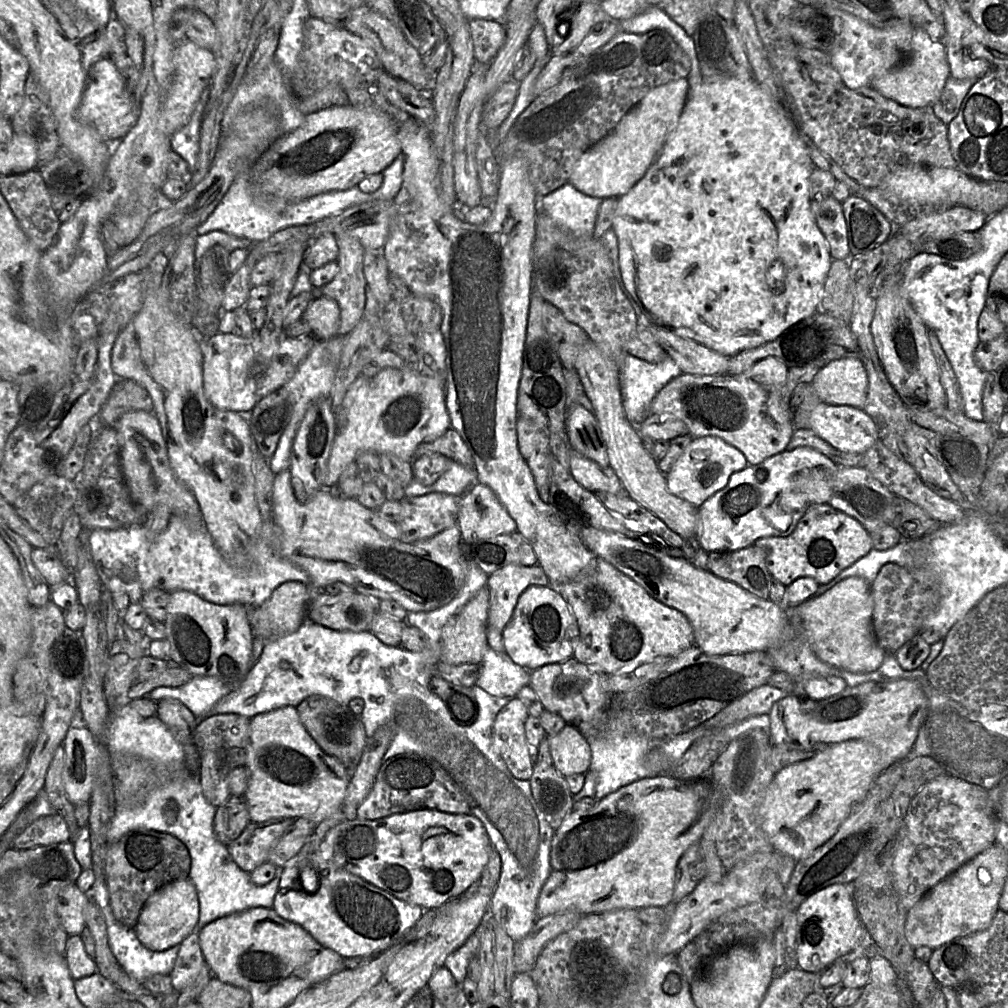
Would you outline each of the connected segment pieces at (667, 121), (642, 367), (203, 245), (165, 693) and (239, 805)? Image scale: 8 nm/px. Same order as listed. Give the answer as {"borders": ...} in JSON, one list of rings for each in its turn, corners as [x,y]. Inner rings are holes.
{"borders":[[[[686,78],[650,90],[606,136],[582,154],[573,167],[570,183],[580,192],[602,201],[629,192],[657,159],[666,139],[676,129],[688,91]]],[[[627,353],[622,359],[619,387],[622,407],[629,423],[637,427],[648,416],[656,394],[672,379],[683,374],[669,356],[657,363],[650,363]]],[[[222,231],[197,236],[195,247],[196,288],[224,291],[230,271],[228,256],[237,248],[250,248],[253,242]]],[[[193,677],[179,687],[158,687],[147,695],[153,701],[172,698],[185,705],[199,720],[206,717],[214,705],[230,692],[216,677]]],[[[230,795],[227,801],[217,808],[213,828],[218,841],[228,846],[250,823],[249,811],[243,795]]]]}

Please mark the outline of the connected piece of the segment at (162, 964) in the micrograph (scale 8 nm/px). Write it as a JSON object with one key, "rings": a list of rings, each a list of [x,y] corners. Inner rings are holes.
{"rings":[[[95,879],[94,887],[96,887],[95,895],[93,895],[92,890],[85,894],[95,901],[101,909],[106,923],[109,946],[122,968],[138,982],[144,982],[147,978],[155,974],[170,975],[173,970],[180,945],[172,946],[171,948],[163,951],[153,951],[146,948],[139,941],[134,929],[124,926],[115,918],[110,904],[110,896],[107,889],[106,879]]]}

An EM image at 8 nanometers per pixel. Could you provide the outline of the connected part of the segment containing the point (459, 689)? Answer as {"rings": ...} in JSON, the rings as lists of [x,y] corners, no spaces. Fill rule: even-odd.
{"rings":[[[432,677],[429,682],[430,691],[440,697],[459,721],[472,721],[478,704],[472,687],[454,684],[439,677]]]}

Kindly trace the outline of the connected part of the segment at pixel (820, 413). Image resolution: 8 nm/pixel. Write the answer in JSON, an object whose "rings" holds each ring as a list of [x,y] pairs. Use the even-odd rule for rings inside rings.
{"rings":[[[819,403],[809,416],[809,429],[841,452],[864,454],[881,437],[881,429],[864,409]]]}

